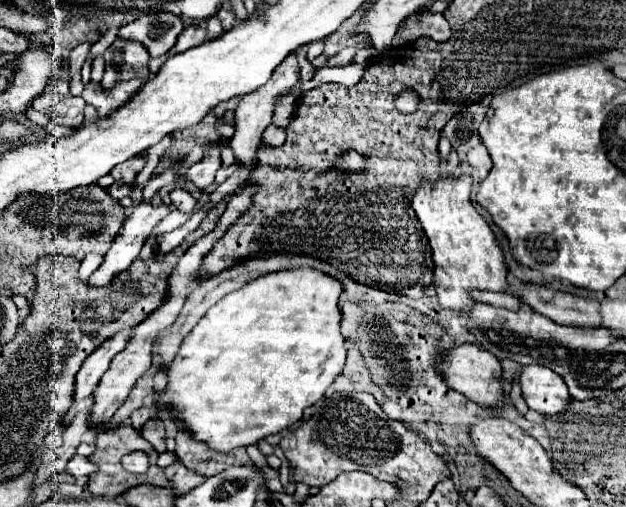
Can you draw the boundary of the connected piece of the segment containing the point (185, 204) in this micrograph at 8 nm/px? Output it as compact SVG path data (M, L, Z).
M174 190L174 192L170 192L170 198L172 198L172 204L174 204L180 212L184 212L184 214L192 214L194 208L196 208L196 200L194 200L188 192L184 192L184 190Z

